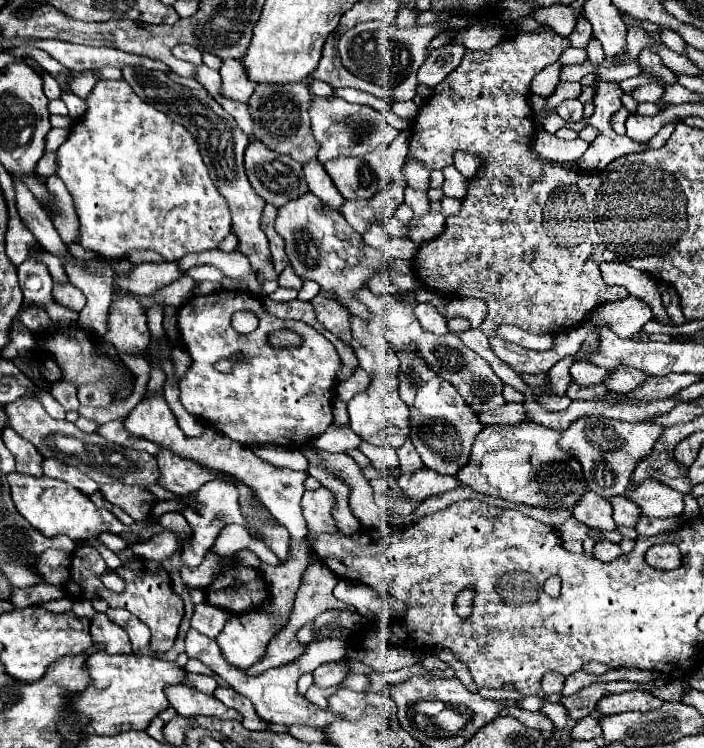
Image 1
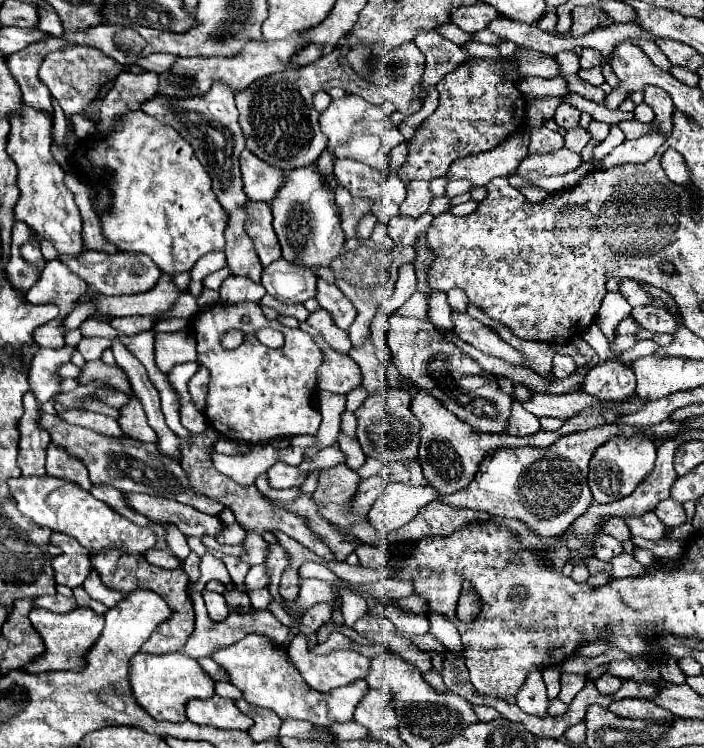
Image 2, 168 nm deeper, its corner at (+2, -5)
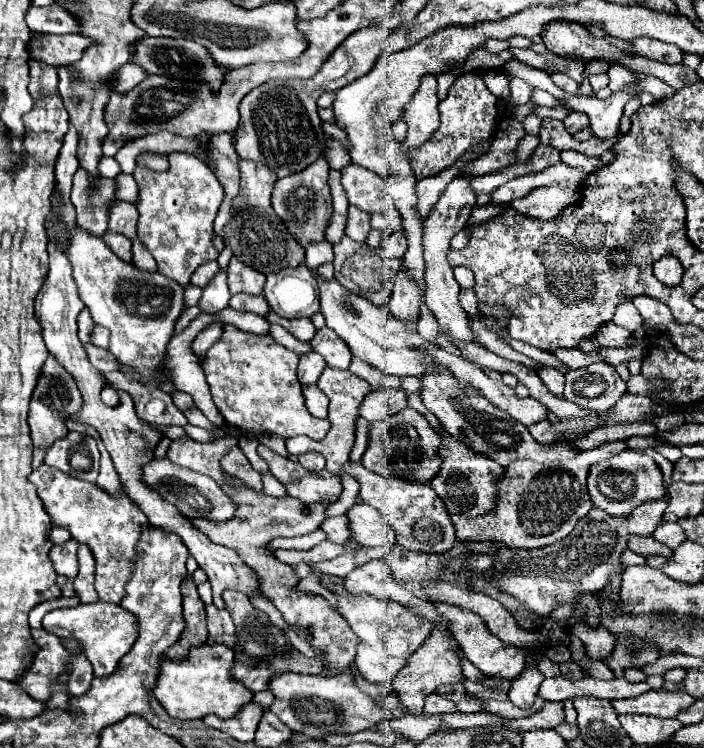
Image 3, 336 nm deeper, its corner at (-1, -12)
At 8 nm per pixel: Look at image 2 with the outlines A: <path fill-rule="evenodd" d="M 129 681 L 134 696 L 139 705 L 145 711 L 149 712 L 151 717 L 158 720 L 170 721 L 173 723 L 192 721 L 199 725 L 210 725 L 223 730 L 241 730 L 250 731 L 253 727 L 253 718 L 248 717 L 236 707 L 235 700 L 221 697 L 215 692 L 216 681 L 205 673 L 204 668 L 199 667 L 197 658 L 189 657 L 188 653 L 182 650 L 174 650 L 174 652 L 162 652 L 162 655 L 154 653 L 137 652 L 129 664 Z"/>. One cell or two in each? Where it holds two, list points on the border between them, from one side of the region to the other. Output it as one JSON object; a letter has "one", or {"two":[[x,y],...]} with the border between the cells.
{"A":{"two":[[215,693],[208,699],[192,699],[185,706],[186,719]]}}

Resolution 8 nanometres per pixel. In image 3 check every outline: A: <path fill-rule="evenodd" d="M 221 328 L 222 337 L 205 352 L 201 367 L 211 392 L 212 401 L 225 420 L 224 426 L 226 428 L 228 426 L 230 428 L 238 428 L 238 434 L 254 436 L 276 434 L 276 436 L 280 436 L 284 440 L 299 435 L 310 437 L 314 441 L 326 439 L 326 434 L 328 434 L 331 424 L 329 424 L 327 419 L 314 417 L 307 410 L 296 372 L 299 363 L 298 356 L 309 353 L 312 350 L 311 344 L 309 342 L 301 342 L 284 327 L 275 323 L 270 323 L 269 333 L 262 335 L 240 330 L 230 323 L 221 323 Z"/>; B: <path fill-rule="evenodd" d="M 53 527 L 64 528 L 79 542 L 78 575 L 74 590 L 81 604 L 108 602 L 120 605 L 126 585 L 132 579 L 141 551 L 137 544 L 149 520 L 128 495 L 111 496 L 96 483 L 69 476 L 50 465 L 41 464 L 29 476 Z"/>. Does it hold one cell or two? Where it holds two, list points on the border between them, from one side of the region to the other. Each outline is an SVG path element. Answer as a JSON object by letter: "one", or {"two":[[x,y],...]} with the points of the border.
{"A":{"two":[[268,333],[279,343],[285,345],[298,355]]},"B":{"two":[[79,543],[84,543],[93,557],[94,588],[99,600]]}}

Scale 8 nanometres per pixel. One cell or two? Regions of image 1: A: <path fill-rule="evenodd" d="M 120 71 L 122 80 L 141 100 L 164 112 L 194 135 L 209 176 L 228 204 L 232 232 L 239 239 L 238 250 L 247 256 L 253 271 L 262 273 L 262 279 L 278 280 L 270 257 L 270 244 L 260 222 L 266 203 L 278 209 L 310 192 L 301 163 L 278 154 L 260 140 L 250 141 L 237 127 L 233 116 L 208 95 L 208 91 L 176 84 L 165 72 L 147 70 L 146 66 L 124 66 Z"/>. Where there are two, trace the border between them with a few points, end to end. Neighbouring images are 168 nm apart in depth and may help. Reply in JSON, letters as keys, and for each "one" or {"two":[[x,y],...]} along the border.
{"A":{"two":[[250,141],[243,152],[243,167],[250,185],[265,203]]}}

